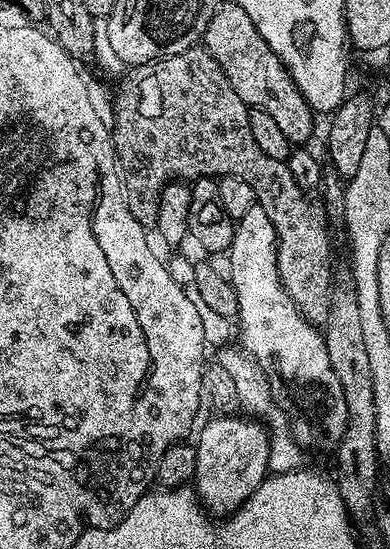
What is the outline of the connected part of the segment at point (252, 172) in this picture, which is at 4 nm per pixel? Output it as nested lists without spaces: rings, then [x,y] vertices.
[[[196,46],[181,54],[165,56],[143,70],[135,70],[132,76],[123,80],[123,85],[115,92],[115,124],[110,125],[111,143],[115,146],[118,167],[121,169],[123,191],[127,197],[127,205],[144,228],[154,229],[157,222],[159,199],[167,184],[176,182],[196,182],[202,176],[236,176],[245,178],[249,186],[253,186],[255,203],[269,214],[269,222],[273,222],[275,231],[275,253],[277,254],[277,270],[283,283],[283,289],[293,298],[299,313],[307,321],[316,326],[326,325],[329,306],[331,304],[331,286],[333,283],[333,267],[331,268],[331,228],[327,219],[326,208],[310,200],[308,193],[293,178],[284,161],[269,158],[269,154],[261,151],[257,141],[253,139],[253,130],[249,130],[249,114],[251,109],[241,98],[237,98],[237,90],[225,78],[225,70],[207,49]]]

